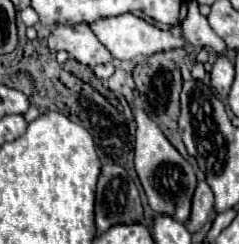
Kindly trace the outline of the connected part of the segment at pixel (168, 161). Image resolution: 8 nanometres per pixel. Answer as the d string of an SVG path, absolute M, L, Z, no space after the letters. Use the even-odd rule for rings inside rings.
M134 109L134 119L138 125L134 145L134 167L152 211L158 215L168 215L178 223L188 223L192 211L192 195L198 185L192 163L186 161L176 151L176 147L172 147L172 143L164 137L160 127L156 127L156 123L148 119L148 115L142 109Z

